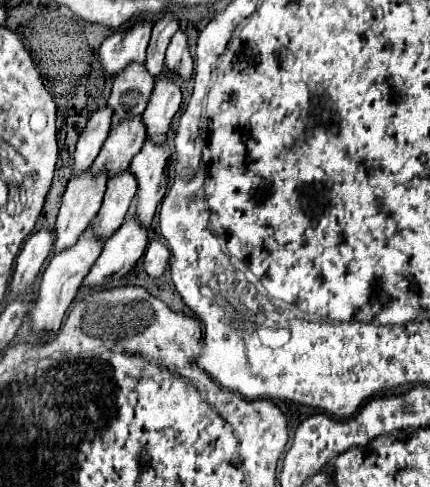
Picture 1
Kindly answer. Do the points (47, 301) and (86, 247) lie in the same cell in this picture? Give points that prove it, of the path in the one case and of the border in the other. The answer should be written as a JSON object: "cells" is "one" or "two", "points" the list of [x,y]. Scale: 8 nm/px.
{"cells":"one","points":[[60,271]]}

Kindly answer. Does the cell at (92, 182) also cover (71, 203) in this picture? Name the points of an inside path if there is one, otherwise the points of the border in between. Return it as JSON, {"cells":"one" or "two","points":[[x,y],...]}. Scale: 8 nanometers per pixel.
{"cells":"one","points":[[78,189]]}

